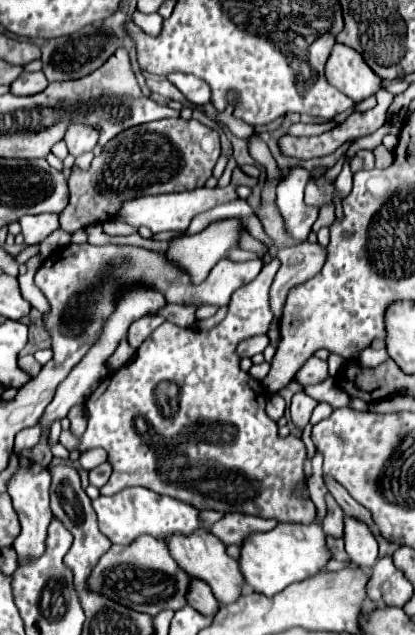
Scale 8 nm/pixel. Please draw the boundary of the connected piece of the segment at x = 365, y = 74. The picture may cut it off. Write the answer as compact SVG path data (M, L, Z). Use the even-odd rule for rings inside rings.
M335 43L325 63L325 77L329 85L339 89L343 95L351 97L355 103L383 89L381 79L373 75L371 67L363 61L363 57L357 55L357 51L353 51L351 47L341 43Z

